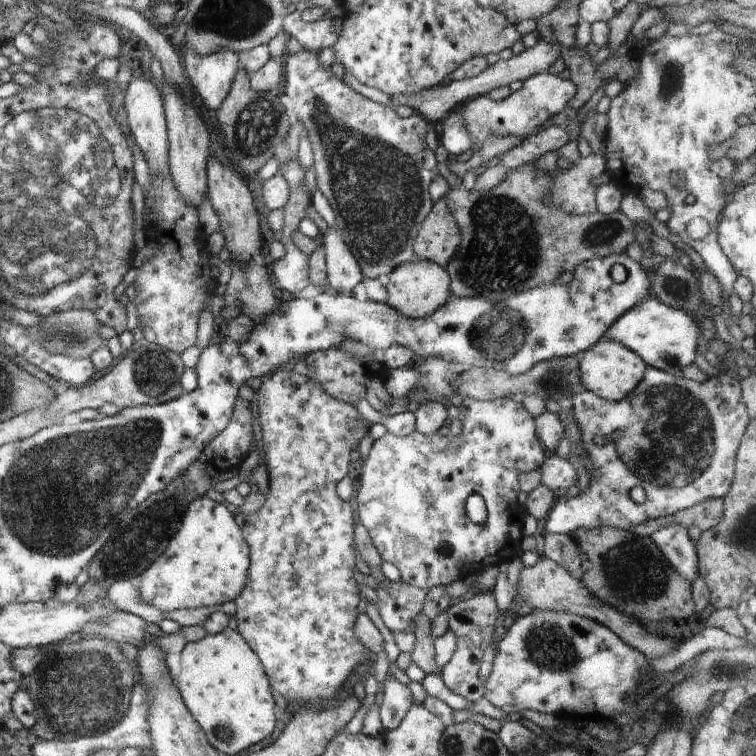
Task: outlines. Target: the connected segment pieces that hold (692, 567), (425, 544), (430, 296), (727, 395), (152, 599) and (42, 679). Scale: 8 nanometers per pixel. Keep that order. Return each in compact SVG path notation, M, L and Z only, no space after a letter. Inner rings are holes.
M671 524L668 528L652 532L649 537L663 552L671 567L692 584L698 572L698 555L687 528L684 525Z
M463 397L455 401L460 409L460 420L463 424L462 434L459 436L451 435L442 436L439 433L425 435L418 431L409 436L399 437L393 433L387 433L382 438L376 439L372 449L365 461L360 462L360 489L357 490L354 498L354 512L356 522L367 528L371 541L374 543L378 554L383 561L394 564L400 571L401 580L406 584L430 590L433 586L449 585L455 580L470 579L473 580L480 575L486 566L499 566L501 563L516 557L516 552L520 550L519 544L523 538L524 517L527 515L524 506L518 503L517 496L519 493L520 474L529 473L540 469L545 461L545 449L541 445L540 439L535 431L535 418L524 408L520 398L497 398L491 401ZM471 494L480 494L485 500L487 518L483 524L476 524L466 515L466 499Z
M416 258L414 261L399 264L385 277L384 282L386 292L389 294L386 304L413 319L429 317L448 302L451 292L451 280L446 269L426 259Z
M647 367L643 379L622 400L607 401L588 390L576 393L573 396L572 414L575 423L580 427L583 451L591 465L590 484L588 488L585 488L577 496L561 496L555 501L546 520L546 530L549 533L566 533L570 535L578 529L595 529L598 527L612 527L629 531L630 528L634 528L634 526L638 526L642 522L648 522L648 520L654 520L654 518L662 518L662 516L672 516L679 510L697 505L703 500L709 498L723 499L728 494L730 485L734 480L735 456L750 419L743 401L739 379L723 373L723 375L708 377L704 382L696 382L688 380L682 374L676 374L674 371L672 374L668 374L654 367Z
M200 497L187 504L178 530L173 534L168 546L153 563L141 572L137 587L140 598L153 608L161 611L195 609L222 605L234 600L246 584L250 566L249 548L242 536L241 528L235 521L235 512L229 505L218 503L208 497Z
M106 637L49 645L37 669L23 676L19 684L30 695L40 720L32 726L32 739L75 741L90 734L102 734L121 721L141 672L136 660L128 660L119 648L120 644L113 646Z

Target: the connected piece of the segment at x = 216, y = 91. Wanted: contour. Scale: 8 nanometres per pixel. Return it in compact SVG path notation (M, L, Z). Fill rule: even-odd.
M220 49L206 57L187 50L183 69L206 108L217 110L228 96L238 64L238 54L228 49Z

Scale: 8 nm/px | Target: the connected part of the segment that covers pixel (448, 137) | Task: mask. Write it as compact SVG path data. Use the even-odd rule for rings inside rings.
M459 108L442 120L442 134L438 137L439 142L442 142L449 154L457 159L464 151L469 151L472 146L469 132L461 119L461 112Z

